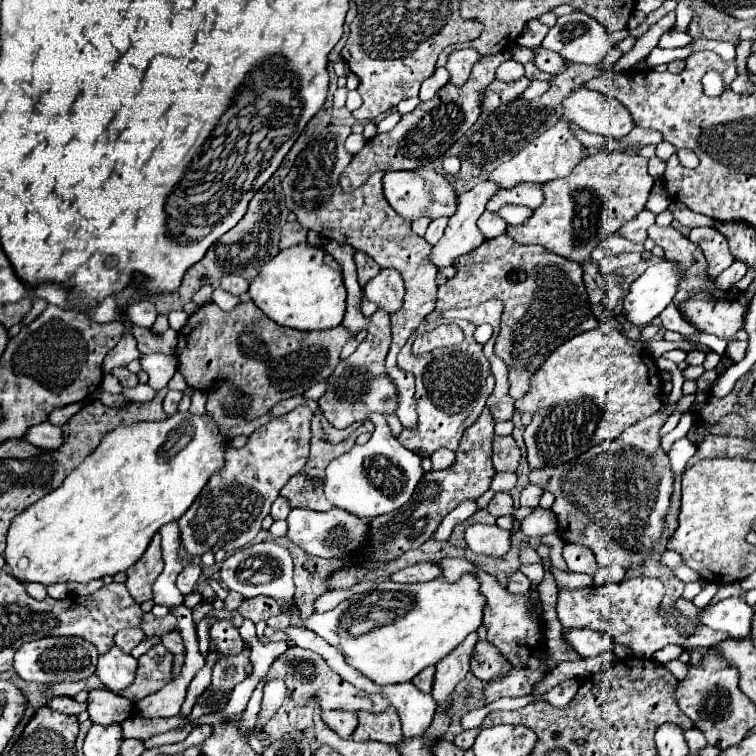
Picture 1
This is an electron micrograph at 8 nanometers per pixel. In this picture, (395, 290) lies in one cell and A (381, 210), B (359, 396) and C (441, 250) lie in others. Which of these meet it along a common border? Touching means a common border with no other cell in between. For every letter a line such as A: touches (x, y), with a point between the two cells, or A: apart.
A: touches (403, 284)
B: touches (384, 310)
C: apart

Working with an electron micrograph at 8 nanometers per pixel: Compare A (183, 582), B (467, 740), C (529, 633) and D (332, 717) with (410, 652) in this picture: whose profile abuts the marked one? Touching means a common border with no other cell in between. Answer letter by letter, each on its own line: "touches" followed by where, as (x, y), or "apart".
A: apart
B: apart
C: touches (478, 588)
D: apart

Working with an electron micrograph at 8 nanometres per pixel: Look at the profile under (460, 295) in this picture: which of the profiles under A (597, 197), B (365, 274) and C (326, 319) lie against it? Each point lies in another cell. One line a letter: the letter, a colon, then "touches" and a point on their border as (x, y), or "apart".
A: touches (545, 248)
B: apart
C: apart

